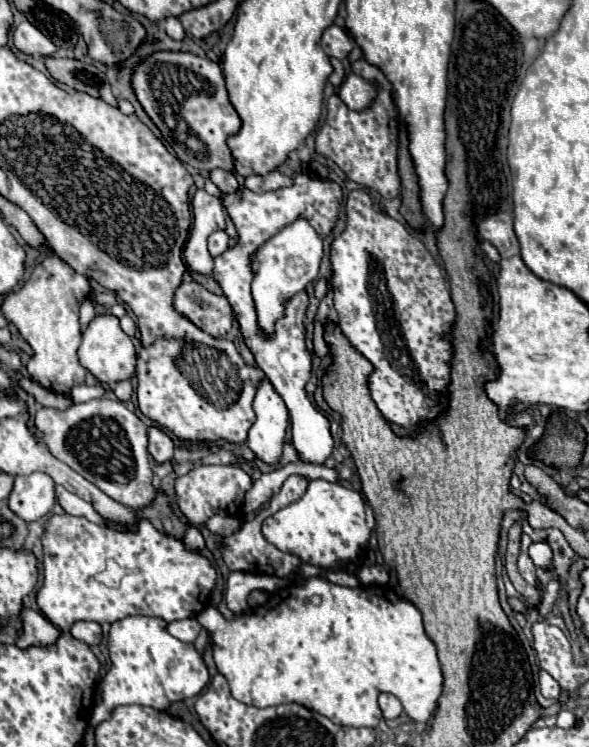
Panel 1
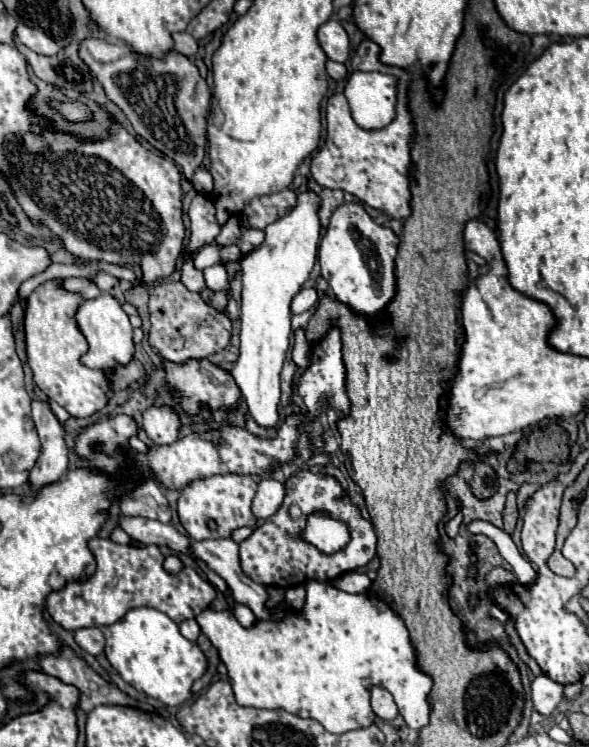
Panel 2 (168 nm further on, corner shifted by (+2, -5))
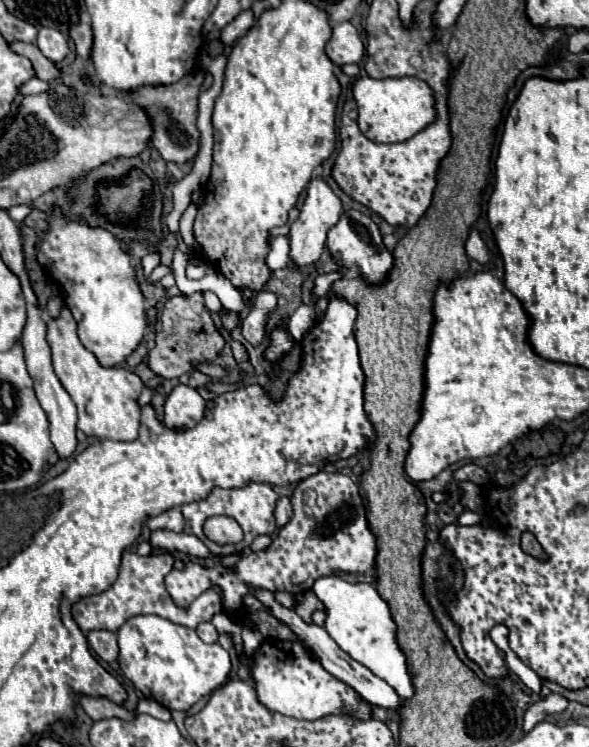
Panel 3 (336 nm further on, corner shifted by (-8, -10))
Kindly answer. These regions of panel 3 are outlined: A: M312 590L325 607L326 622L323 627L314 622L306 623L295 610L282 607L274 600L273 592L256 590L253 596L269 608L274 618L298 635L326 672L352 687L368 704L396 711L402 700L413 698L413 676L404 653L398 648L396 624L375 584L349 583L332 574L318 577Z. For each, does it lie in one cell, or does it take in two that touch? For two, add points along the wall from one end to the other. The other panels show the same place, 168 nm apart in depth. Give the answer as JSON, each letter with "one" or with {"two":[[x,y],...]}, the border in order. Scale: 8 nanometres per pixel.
{"A":{"two":[[322,628],[352,658],[367,666],[383,679],[401,700]]}}

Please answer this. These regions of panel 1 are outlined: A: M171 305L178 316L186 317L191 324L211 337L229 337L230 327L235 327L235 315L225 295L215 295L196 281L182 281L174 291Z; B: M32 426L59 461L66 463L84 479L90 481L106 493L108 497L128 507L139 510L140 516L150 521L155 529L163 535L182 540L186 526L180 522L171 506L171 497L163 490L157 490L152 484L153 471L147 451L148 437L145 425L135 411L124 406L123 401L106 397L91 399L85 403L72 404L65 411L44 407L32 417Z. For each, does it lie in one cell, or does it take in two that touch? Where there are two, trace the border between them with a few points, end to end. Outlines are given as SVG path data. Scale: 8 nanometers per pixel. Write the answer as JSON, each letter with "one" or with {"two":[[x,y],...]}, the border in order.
{"A":"one","B":{"two":[[158,490],[153,503],[139,510]]}}

